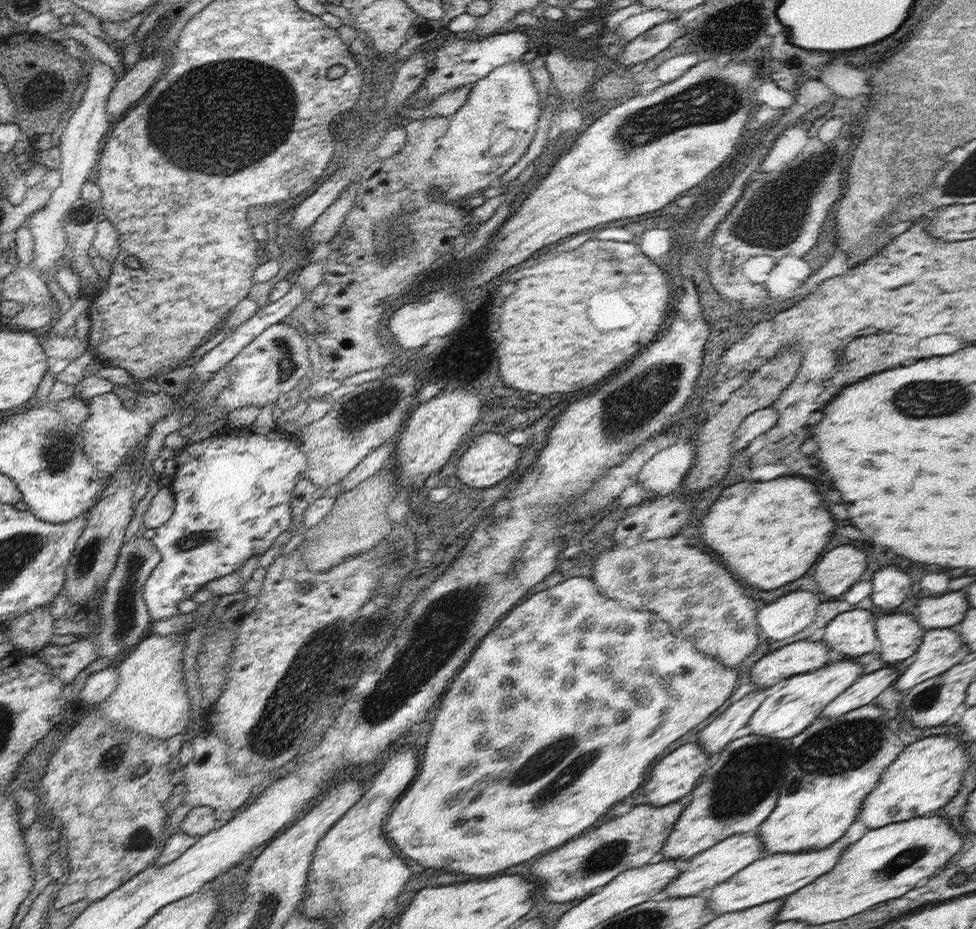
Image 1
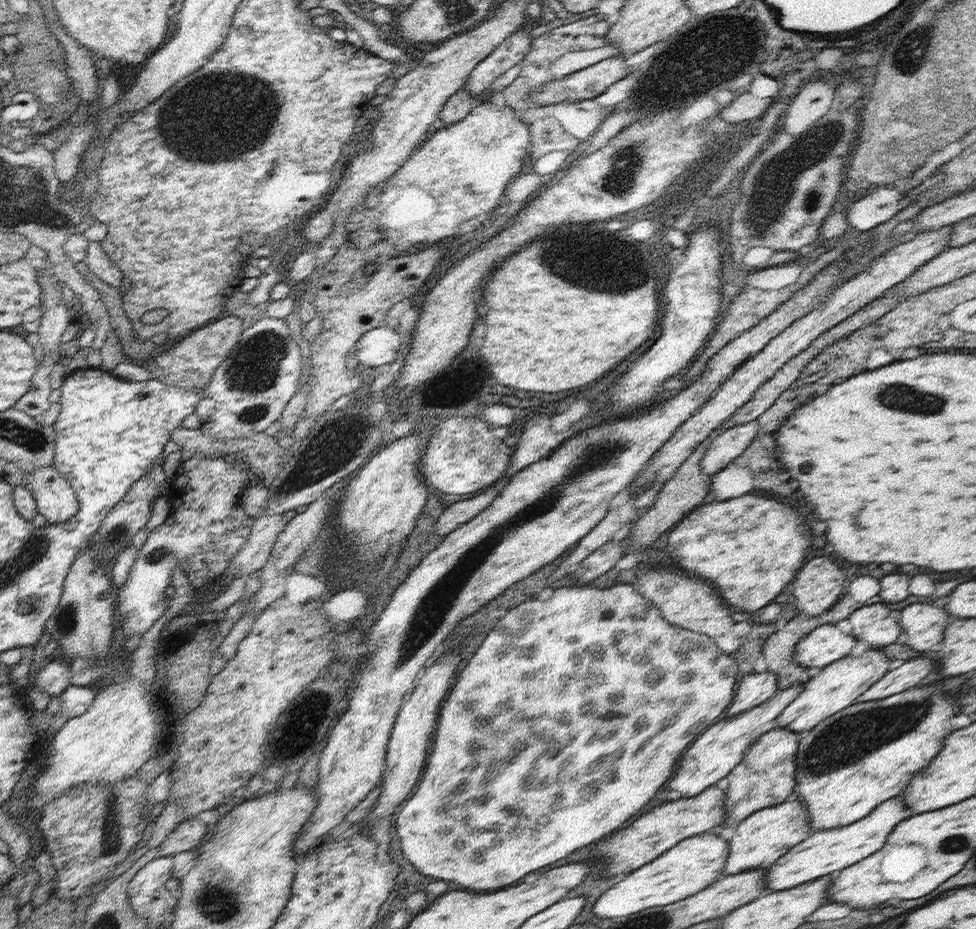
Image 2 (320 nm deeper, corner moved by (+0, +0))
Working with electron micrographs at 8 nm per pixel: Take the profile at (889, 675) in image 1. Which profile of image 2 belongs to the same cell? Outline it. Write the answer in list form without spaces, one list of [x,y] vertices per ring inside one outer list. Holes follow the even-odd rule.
[[[930,658],[908,660],[900,668],[896,668],[894,672],[888,672],[882,678],[882,682],[878,682],[876,686],[872,686],[872,688],[866,690],[862,696],[857,698],[856,702],[880,700],[905,692],[915,687],[932,670],[934,670],[934,660],[930,660]]]

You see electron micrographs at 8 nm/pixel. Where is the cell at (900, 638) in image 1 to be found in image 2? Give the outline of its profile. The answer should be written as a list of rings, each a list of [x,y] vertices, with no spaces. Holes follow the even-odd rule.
[[[922,602],[910,604],[900,616],[900,626],[908,634],[908,644],[914,650],[928,650],[940,644],[948,622],[950,616],[944,608]]]

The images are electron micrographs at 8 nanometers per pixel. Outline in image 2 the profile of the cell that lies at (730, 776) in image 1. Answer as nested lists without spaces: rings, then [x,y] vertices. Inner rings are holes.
[[[773,727],[760,734],[755,743],[744,752],[745,758],[726,776],[729,787],[726,789],[725,822],[701,835],[719,835],[724,828],[739,823],[753,812],[773,807],[793,797],[797,783],[796,755],[800,739],[801,734],[780,727]]]

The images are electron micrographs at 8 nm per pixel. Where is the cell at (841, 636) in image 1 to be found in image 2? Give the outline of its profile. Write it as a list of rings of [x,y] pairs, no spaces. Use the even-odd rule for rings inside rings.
[[[871,604],[855,610],[847,619],[857,640],[866,640],[872,646],[888,646],[898,640],[900,610],[890,610],[888,604]]]

